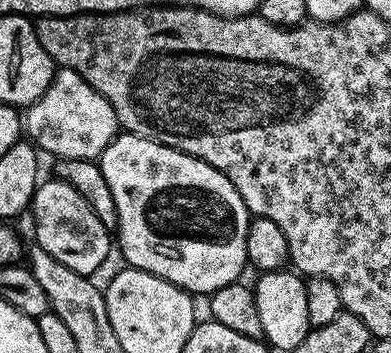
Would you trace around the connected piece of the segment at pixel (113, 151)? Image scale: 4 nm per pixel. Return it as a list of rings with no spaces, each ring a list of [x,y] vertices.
[[[128,132],[118,133],[113,142],[107,144],[107,148],[102,152],[99,159],[99,165],[103,177],[107,180],[107,188],[111,188],[111,196],[115,200],[115,208],[117,209],[115,238],[116,241],[117,238],[121,241],[121,254],[129,261],[126,263],[132,269],[151,272],[155,276],[175,284],[181,290],[189,291],[190,295],[193,296],[198,296],[197,294],[202,294],[202,296],[214,294],[219,288],[227,288],[227,284],[238,281],[242,277],[241,273],[247,270],[247,232],[249,231],[251,215],[248,208],[243,204],[239,192],[235,192],[231,180],[227,180],[227,176],[223,176],[223,172],[211,168],[211,164],[207,164],[195,156],[184,154],[175,148],[159,144],[155,140],[147,140],[143,136]]]

